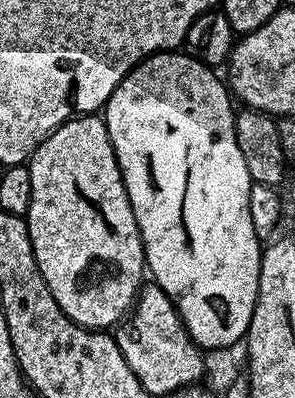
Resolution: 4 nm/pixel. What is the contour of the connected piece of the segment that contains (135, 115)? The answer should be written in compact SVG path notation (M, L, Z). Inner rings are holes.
M166 51L154 53L146 57L123 78L110 95L109 102L105 104L103 116L109 138L115 151L115 159L121 168L123 183L127 187L127 195L131 199L131 207L135 211L137 226L141 232L141 242L145 248L145 263L152 280L173 300L189 338L202 350L225 348L242 340L249 332L251 315L255 311L257 292L259 291L259 271L261 270L261 255L263 252L262 238L257 236L255 223L251 223L251 207L249 196L253 180L247 171L247 163L243 160L243 151L239 151L237 138L237 119L234 102L231 100L230 90L226 82L216 77L214 70L197 60L196 57L185 51Z

